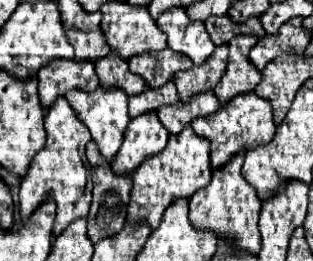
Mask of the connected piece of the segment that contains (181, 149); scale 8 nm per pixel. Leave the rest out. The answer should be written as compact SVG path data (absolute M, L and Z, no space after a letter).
M187 124L185 130L181 130L177 136L169 136L169 144L165 146L165 152L159 152L157 156L151 156L133 172L133 188L131 188L131 200L127 208L127 220L137 222L145 220L151 228L157 228L163 210L179 196L189 198L195 190L203 188L211 180L211 164L209 164L209 140L203 136L197 136L193 128Z

